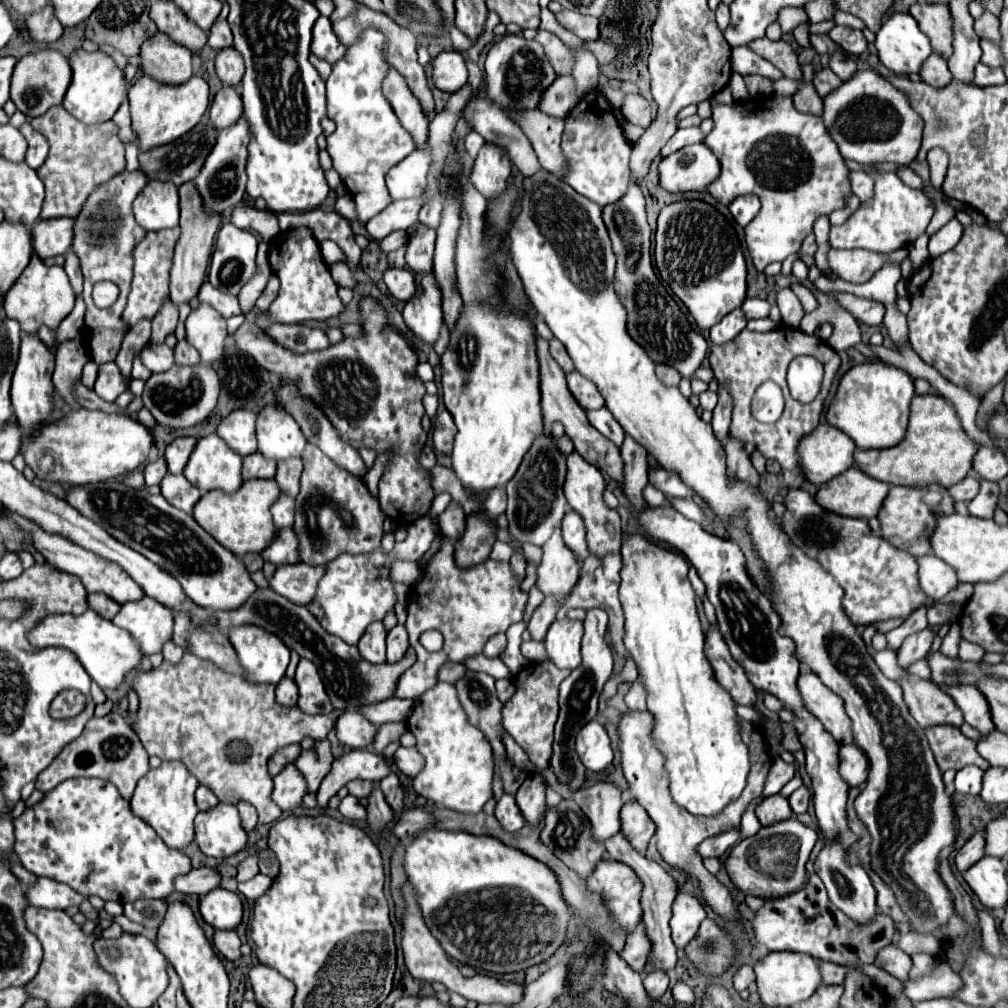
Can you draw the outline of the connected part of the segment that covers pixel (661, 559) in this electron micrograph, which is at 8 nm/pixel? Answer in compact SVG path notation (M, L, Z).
M624 533L620 553L620 601L626 615L624 645L630 651L630 657L638 663L638 671L648 689L648 711L656 719L652 733L658 749L666 755L672 799L694 815L716 815L746 787L750 759L748 747L740 739L736 723L738 715L734 713L736 703L730 693L718 685L704 655L704 633L696 611L694 589L688 579L690 565L684 555L652 543L642 533Z

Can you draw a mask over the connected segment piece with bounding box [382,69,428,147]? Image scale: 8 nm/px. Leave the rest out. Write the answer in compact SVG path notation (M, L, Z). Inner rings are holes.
M390 69L390 73L386 75L386 81L382 83L382 93L390 101L400 123L412 133L416 147L422 147L428 139L428 121L420 101L416 101L406 81L400 77L396 69Z

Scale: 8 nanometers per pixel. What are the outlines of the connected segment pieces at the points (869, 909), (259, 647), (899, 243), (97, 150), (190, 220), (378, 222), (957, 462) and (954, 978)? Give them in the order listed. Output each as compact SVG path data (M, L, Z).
M840 837L826 843L820 849L820 853L818 853L816 861L814 861L814 871L818 871L818 877L824 881L832 903L840 911L844 911L848 917L862 923L862 921L868 921L868 919L872 919L876 915L876 891L872 887L872 881L870 881L868 873L860 865L850 865L846 861L846 845L842 843Z
M240 625L228 633L242 667L248 671L250 683L278 683L288 667L290 649L278 641L274 633L256 625Z
M892 171L876 177L874 201L860 205L844 225L830 229L830 243L834 249L867 249L876 253L892 253L902 247L910 247L928 227L934 205L920 191L904 185L900 177Z
M62 105L52 107L42 117L30 121L30 125L42 133L50 145L48 157L40 169L36 169L38 177L46 187L46 199L42 205L42 219L52 217L76 217L82 209L86 197L104 181L114 177L126 167L124 145L118 141L118 127L110 121L86 125L74 119Z
M192 181L184 183L180 187L180 237L174 247L174 263L170 269L170 297L176 305L180 305L182 301L190 301L204 283L206 267L220 223L222 223L220 215L210 215L202 209L202 197L198 197L196 185Z
M424 197L394 201L382 213L378 213L366 223L368 233L372 235L372 239L382 241L386 235L390 235L396 229L408 229L412 223L418 221L418 209L422 207L424 201L426 201Z
M916 395L910 403L910 417L908 417L908 429L906 437L898 443L898 447L888 449L876 449L876 451L854 451L854 465L870 475L872 479L884 481L888 485L906 485L906 487L926 487L926 485L942 485L950 487L966 477L966 473L972 469L972 457L976 453L976 443L966 435L962 429L962 423L954 411L954 407L940 395Z
M938 961L934 973L922 977L920 981L906 981L904 993L912 1001L926 1001L936 997L956 997L958 989L962 989L960 975L954 973L946 961Z

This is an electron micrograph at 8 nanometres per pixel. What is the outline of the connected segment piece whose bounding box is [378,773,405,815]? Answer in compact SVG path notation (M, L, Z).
M390 773L388 777L384 777L378 785L380 785L380 789L382 789L384 797L386 797L386 803L400 815L405 810L404 803L402 803L404 793L402 793L402 787L400 787L400 781L398 781L396 773Z

